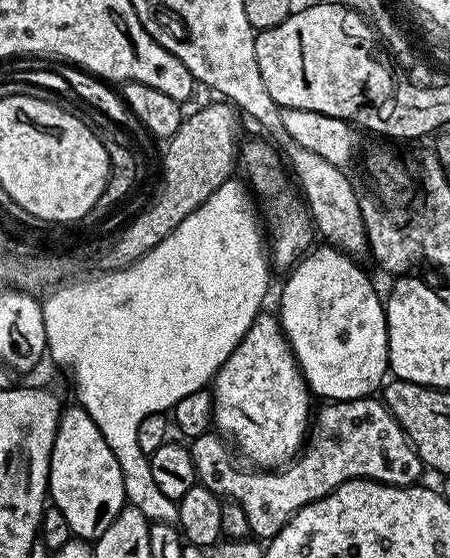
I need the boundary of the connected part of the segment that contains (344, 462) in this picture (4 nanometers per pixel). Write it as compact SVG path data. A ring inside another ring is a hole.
M368 397L366 399L345 399L342 401L327 401L322 404L324 407L320 409L319 416L317 414L310 420L309 434L305 440L305 446L302 448L301 454L290 465L284 466L282 469L252 469L250 466L244 465L237 458L236 452L226 447L224 436L219 433L208 433L199 435L196 439L190 440L189 450L193 457L193 465L195 466L195 478L210 494L218 497L223 501L230 501L241 505L241 509L245 509L245 517L249 517L249 525L251 526L251 535L259 541L270 541L277 533L281 533L283 526L295 516L302 507L309 505L313 501L317 501L321 497L325 497L334 487L340 487L343 483L348 483L351 479L374 479L377 483L386 483L388 487L413 487L420 482L419 479L425 472L425 464L419 460L419 455L415 452L415 446L407 440L406 433L401 429L401 425L391 416L389 408L378 398Z

